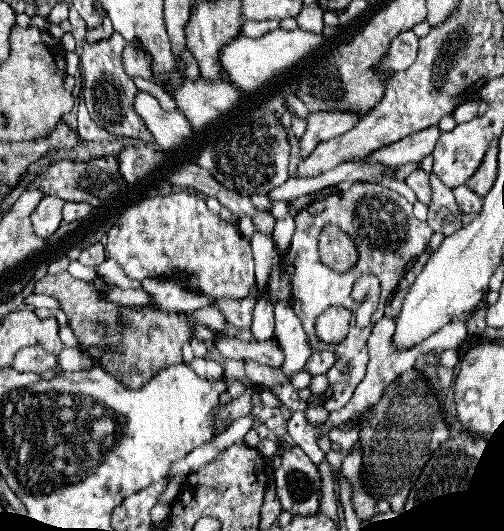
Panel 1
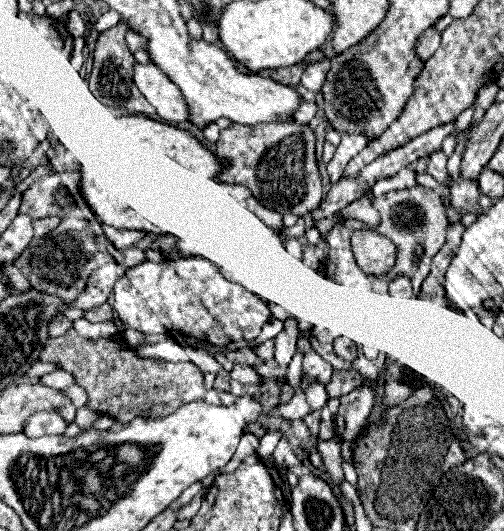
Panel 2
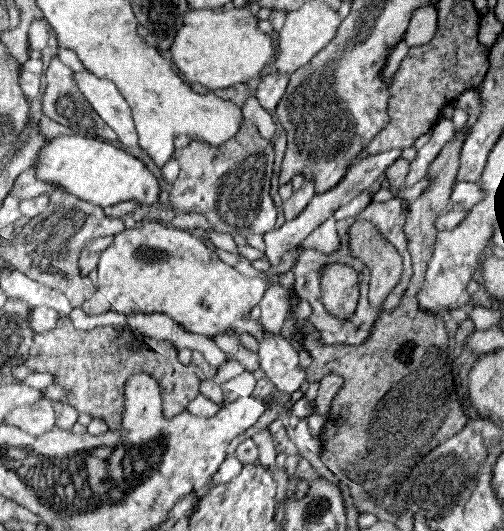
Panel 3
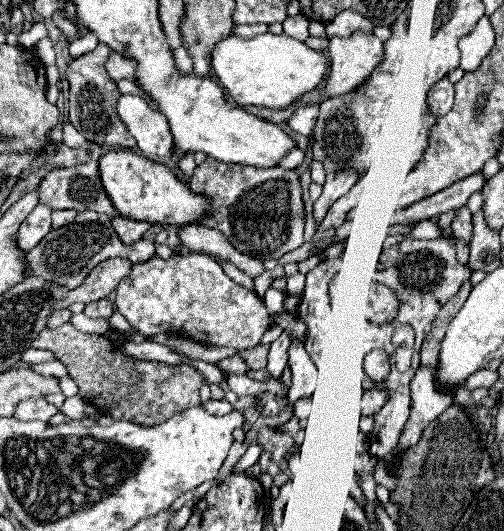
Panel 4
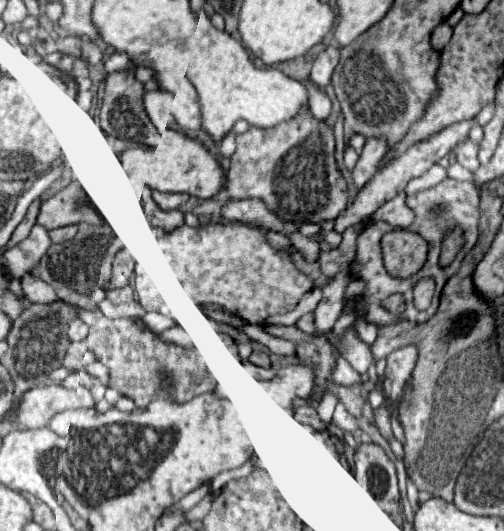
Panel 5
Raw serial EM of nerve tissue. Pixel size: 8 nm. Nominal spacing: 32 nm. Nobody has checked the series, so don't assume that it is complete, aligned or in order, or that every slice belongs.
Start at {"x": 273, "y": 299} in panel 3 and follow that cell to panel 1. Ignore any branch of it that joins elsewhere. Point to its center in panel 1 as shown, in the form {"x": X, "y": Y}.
{"x": 263, "y": 319}

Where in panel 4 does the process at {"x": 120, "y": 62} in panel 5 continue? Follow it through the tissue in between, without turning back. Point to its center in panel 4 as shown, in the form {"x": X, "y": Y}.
{"x": 85, "y": 45}

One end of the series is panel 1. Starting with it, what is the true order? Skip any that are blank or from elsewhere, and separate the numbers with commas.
1, 4, 2, 5, 3

